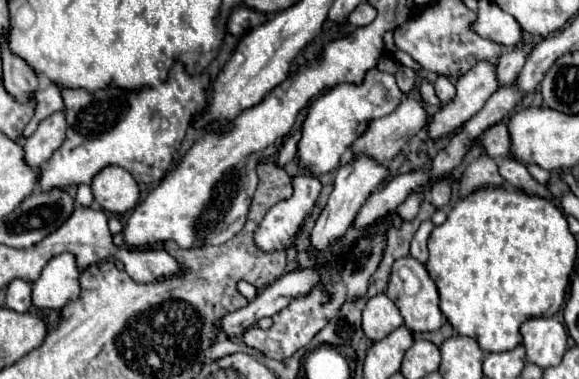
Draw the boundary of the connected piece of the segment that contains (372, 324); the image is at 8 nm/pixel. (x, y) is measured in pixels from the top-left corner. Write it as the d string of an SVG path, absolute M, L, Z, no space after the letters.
M376 295L368 299L362 313L362 329L368 339L380 341L394 329L398 329L402 323L404 321L398 307L386 295Z

